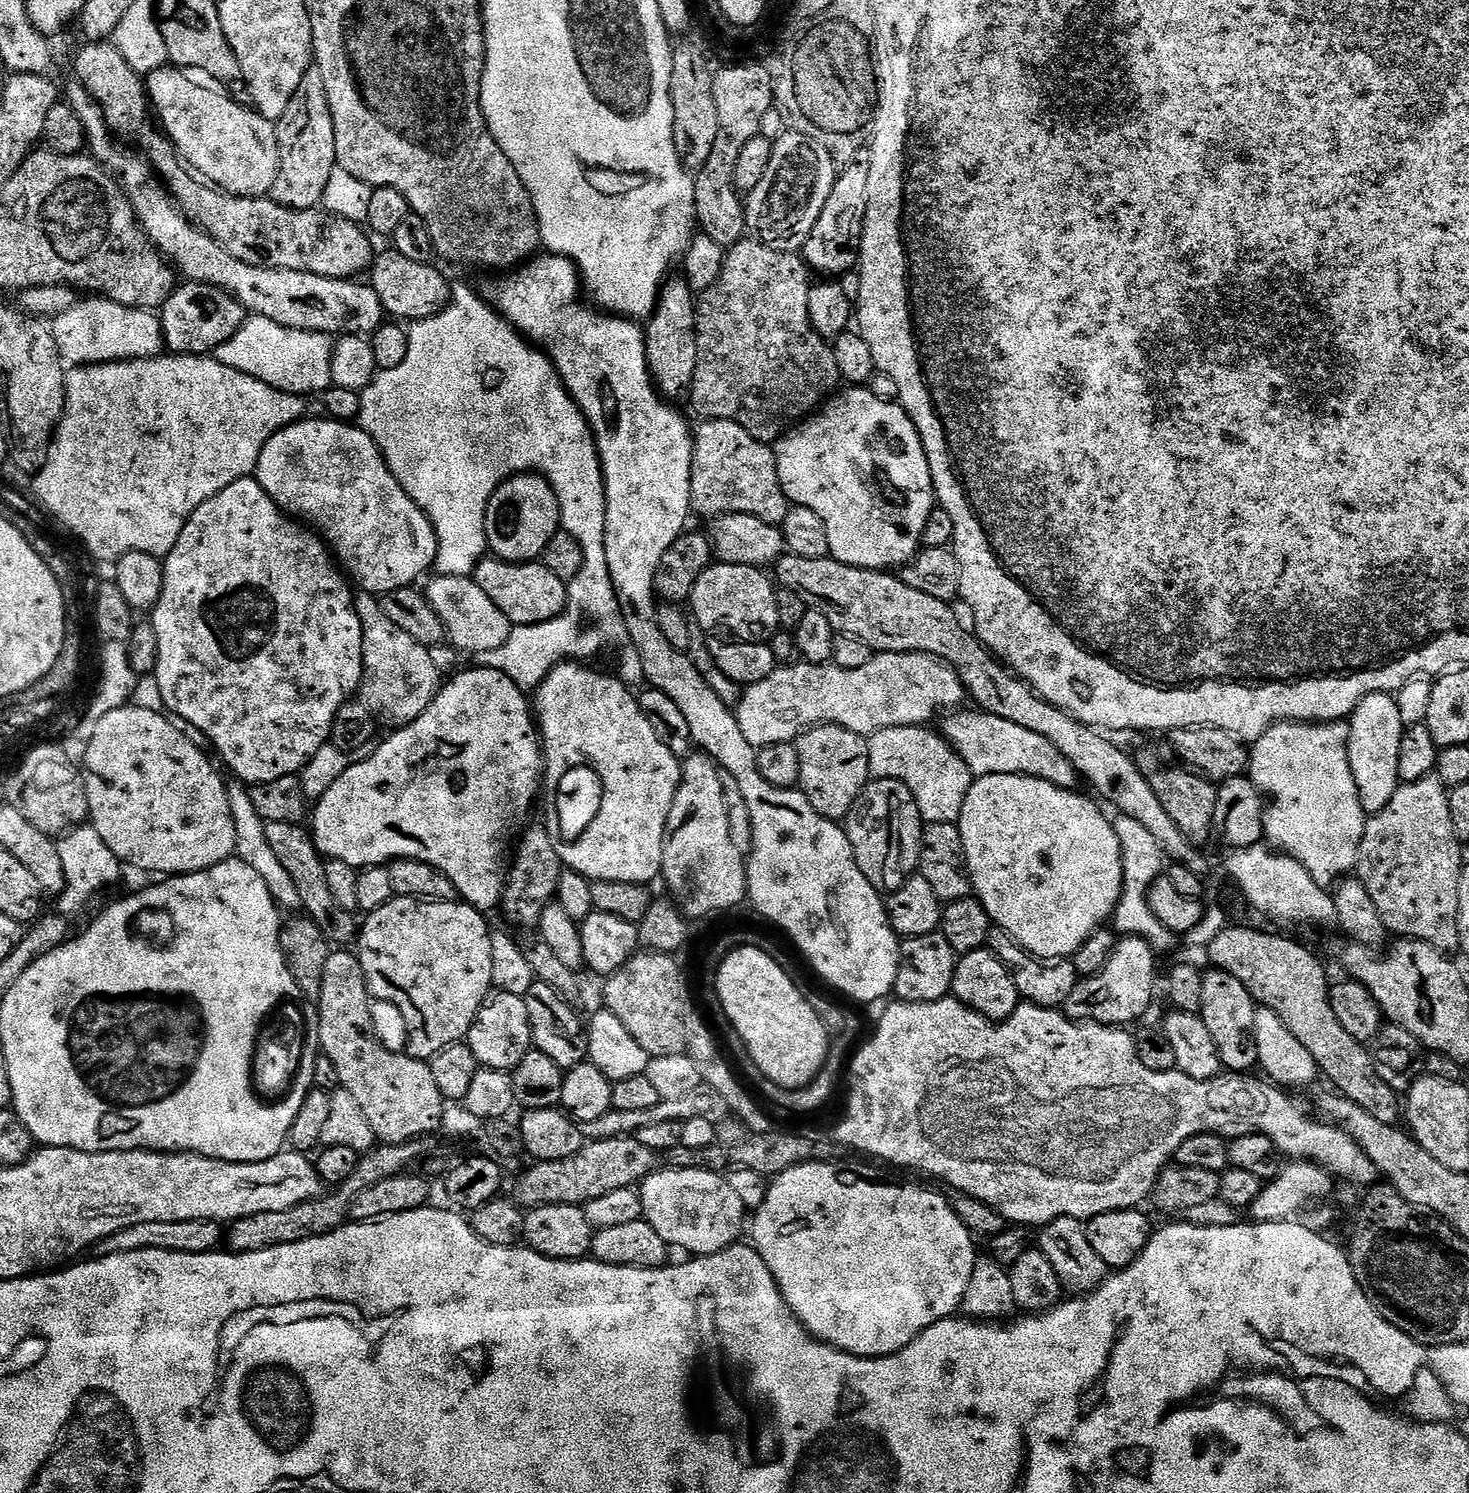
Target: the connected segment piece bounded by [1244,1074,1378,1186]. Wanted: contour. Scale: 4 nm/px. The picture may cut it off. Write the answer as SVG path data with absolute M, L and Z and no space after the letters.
M1244 1074L1244 1136L1260 1134L1270 1138L1270 1142L1274 1142L1276 1149L1285 1157L1296 1162L1316 1164L1333 1177L1341 1176L1352 1184L1372 1186L1377 1183L1378 1173L1374 1162L1370 1162L1368 1155L1360 1144L1354 1142L1354 1138L1350 1138L1350 1134L1315 1115L1307 1116L1288 1097L1291 1095L1285 1089L1257 1076Z

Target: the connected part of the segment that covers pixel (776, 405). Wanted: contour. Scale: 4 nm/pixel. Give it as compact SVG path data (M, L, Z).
M755 238L739 240L725 251L718 282L699 293L695 301L698 362L690 399L700 418L735 422L759 444L772 446L841 387L832 344L818 335L810 322L808 276L810 269L797 253L774 250Z

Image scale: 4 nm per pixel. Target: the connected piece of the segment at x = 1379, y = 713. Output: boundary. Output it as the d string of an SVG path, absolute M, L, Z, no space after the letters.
M1386 692L1370 694L1370 698L1352 711L1348 724L1350 770L1354 774L1358 798L1369 817L1386 810L1390 798L1394 798L1402 783L1398 774L1398 749L1402 746L1405 727L1402 714L1398 714L1395 695Z

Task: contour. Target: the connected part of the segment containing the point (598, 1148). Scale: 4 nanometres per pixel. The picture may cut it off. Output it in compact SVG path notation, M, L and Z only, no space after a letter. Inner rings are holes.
M635 1135L619 1136L609 1140L593 1140L585 1143L584 1148L574 1158L565 1160L542 1160L533 1163L516 1180L514 1200L521 1208L531 1210L547 1204L590 1203L602 1194L639 1186L647 1176L657 1171L658 1154L650 1146L642 1146Z

